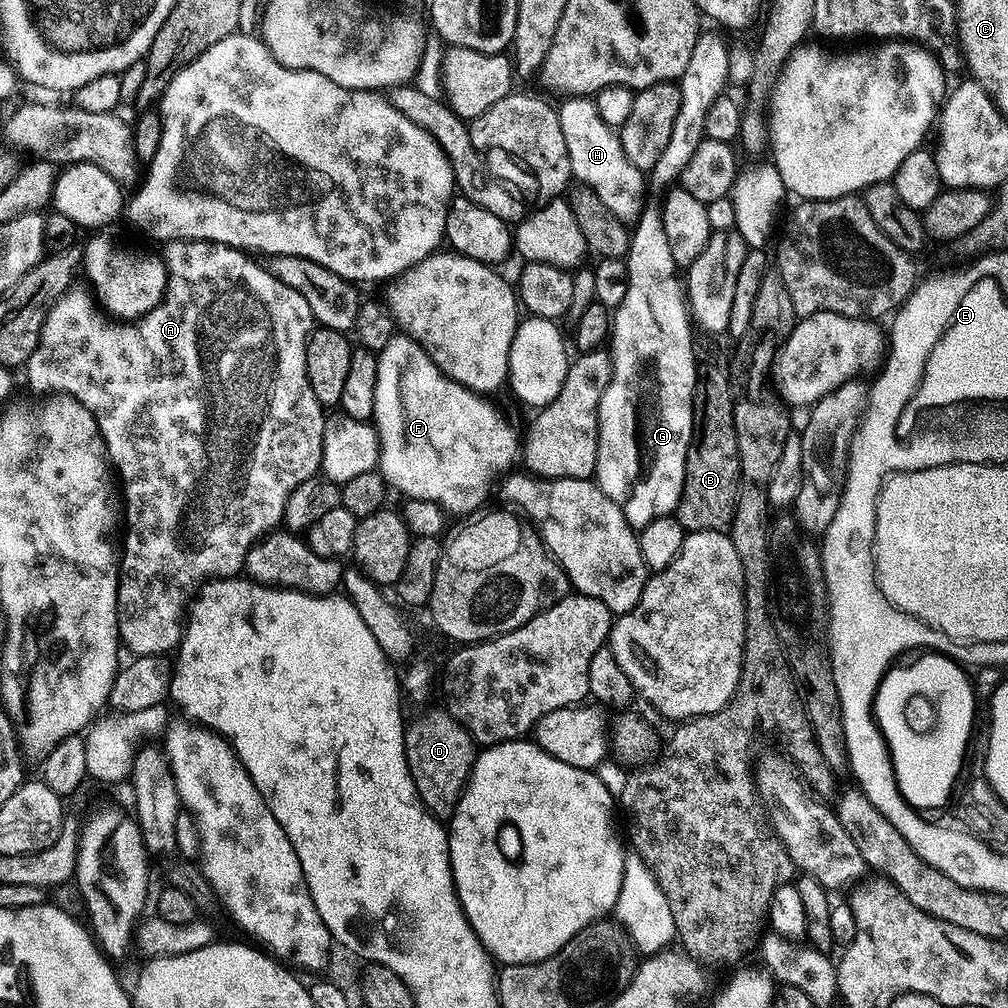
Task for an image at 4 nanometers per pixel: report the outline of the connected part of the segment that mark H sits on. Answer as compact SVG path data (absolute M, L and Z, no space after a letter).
M564 100L558 106L560 125L563 138L566 140L567 156L570 158L573 177L579 182L595 190L598 198L609 207L610 212L619 220L630 224L638 220L644 209L642 198L646 195L646 178L643 171L633 166L621 148L619 135L602 122L598 114L595 101L592 100Z

